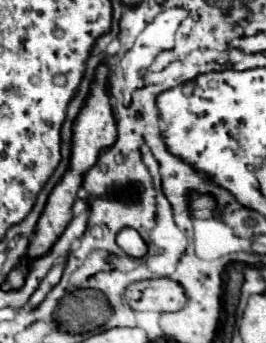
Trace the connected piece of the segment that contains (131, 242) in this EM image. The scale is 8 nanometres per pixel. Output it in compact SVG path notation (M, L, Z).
M122 229L116 237L116 243L120 245L120 249L130 255L130 257L144 257L148 253L148 245L146 241L140 237L140 233L136 229Z

